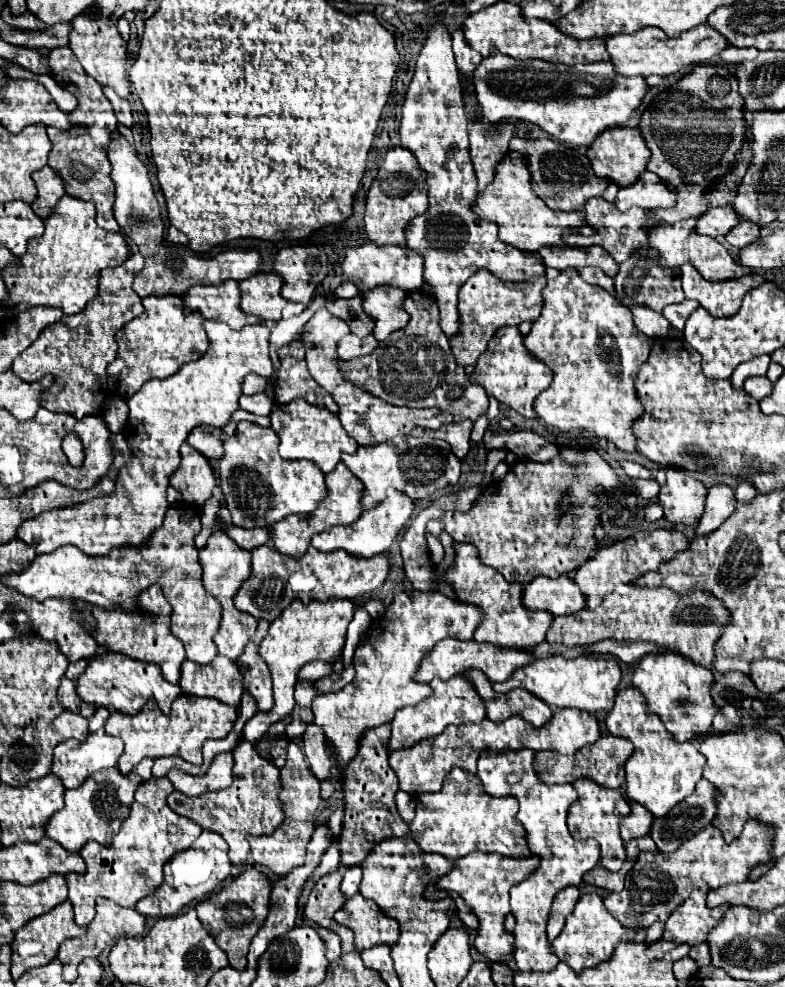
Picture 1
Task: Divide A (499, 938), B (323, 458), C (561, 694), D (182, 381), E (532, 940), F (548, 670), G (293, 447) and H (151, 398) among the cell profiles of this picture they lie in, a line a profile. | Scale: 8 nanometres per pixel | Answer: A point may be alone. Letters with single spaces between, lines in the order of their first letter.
A
B G
C F
D H
E

